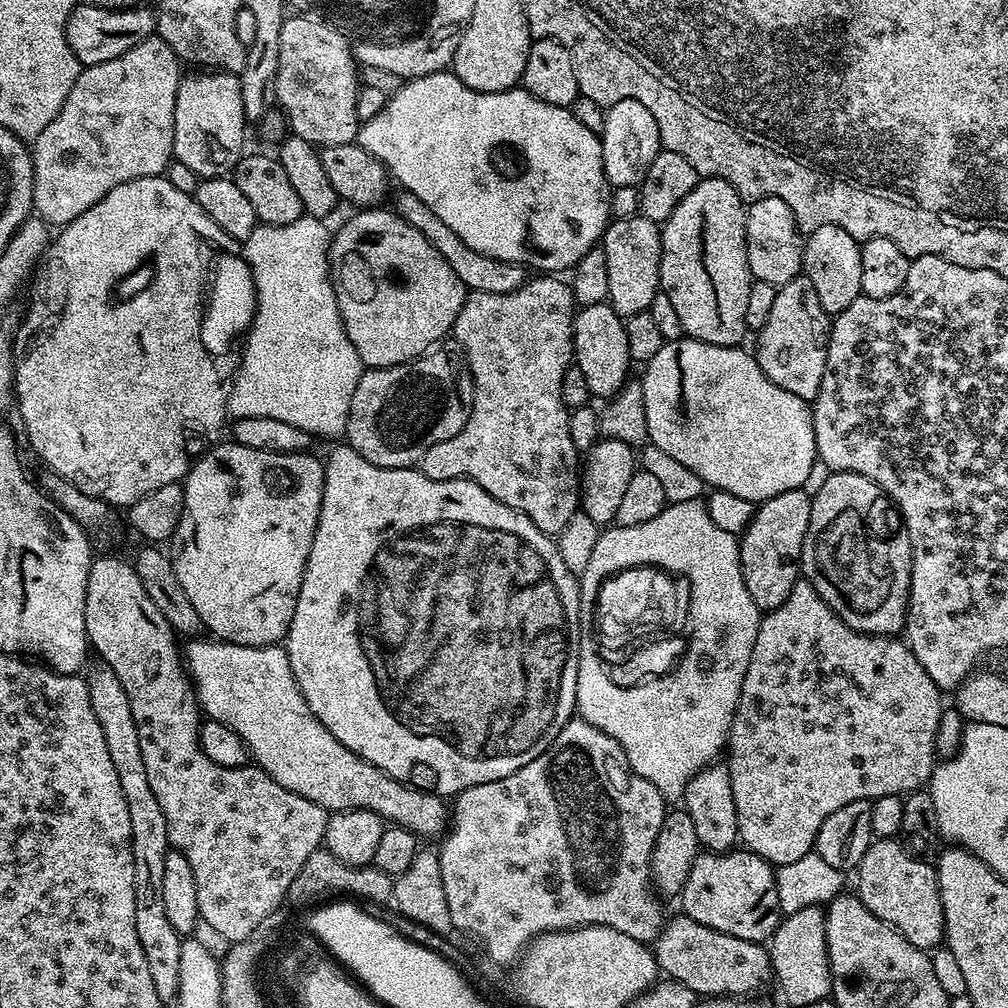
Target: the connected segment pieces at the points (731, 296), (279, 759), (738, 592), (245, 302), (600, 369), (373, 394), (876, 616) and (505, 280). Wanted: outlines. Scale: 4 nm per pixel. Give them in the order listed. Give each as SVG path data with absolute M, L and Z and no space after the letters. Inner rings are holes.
M717 176L697 179L694 190L678 202L674 214L665 220L660 229L660 291L670 298L674 311L682 321L684 336L690 340L701 340L714 346L743 345L744 336L749 335L746 326L746 302L750 298L750 286L754 279L748 265L746 246L746 202L726 182Z
M215 638L204 639L189 639L182 648L182 660L188 675L192 677L201 713L209 720L217 720L234 729L238 738L246 742L248 755L254 761L255 767L261 768L270 778L274 778L278 786L322 806L329 814L345 812L351 808L365 808L378 814L386 822L408 828L420 838L436 835L439 837L447 829L450 812L439 795L422 792L419 788L395 780L390 774L378 770L378 766L346 750L346 746L342 746L342 742L338 742L338 738L334 738L334 734L326 730L326 726L316 717L314 710L310 710L290 670L287 647L280 644L225 644L223 640Z
M691 500L690 502L678 502L677 504L668 504L658 514L654 514L654 518L650 518L650 522L642 522L638 526L622 526L616 524L615 526L608 526L599 533L597 542L595 543L594 550L591 551L591 557L587 561L586 568L582 570L578 576L578 583L580 585L580 611L586 614L590 610L590 606L593 605L592 598L595 596L597 587L599 586L602 577L608 576L608 573L613 570L618 570L620 564L626 564L628 562L634 562L634 568L638 570L650 570L654 572L656 576L662 576L666 580L686 580L690 578L691 584L696 588L696 605L694 602L688 602L685 604L686 609L690 611L690 624L666 624L666 620L660 620L658 618L658 612L652 612L652 608L646 608L648 612L642 612L640 606L624 606L620 608L620 614L622 618L626 618L624 622L620 620L614 620L614 640L606 640L606 638L589 638L580 645L580 657L578 658L578 686L576 687L576 712L579 719L590 722L590 726L598 726L598 730L602 730L606 734L610 734L610 738L614 738L618 742L618 746L622 746L622 750L626 754L628 764L640 775L642 778L646 778L646 782L650 782L650 786L654 786L658 790L658 794L664 796L665 801L672 802L672 800L679 801L684 795L686 786L690 782L690 778L694 778L694 774L698 774L703 768L708 767L717 759L716 756L725 751L728 742L728 731L732 725L732 719L734 718L734 710L736 709L736 703L740 697L740 691L742 690L742 678L746 678L746 666L750 666L750 654L754 650L754 638L758 638L758 626L760 625L760 617L762 615L759 606L754 602L754 598L750 594L750 590L746 590L746 582L742 578L742 566L740 565L740 542L737 536L734 534L726 534L726 530L721 530L710 518L707 507L700 500ZM688 627L692 627L695 631L695 637L692 639L692 644L684 651L684 657L680 660L674 660L679 662L679 669L675 672L675 675L668 676L664 680L656 680L656 674L658 670L646 670L646 672L640 672L640 686L632 690L622 690L619 686L613 686L608 683L608 680L604 677L604 672L601 671L601 666L596 662L595 656L592 656L592 642L648 642L648 644L654 644L654 642L660 642L660 640L666 640L666 638L674 638L678 634L684 634Z
M241 255L224 256L216 264L210 276L208 303L200 327L202 344L214 358L221 358L232 346L236 336L245 333L252 323L256 311L256 283L248 261Z
M611 304L586 305L577 311L576 319L572 321L572 350L575 367L582 370L593 397L611 398L629 383L628 367L633 363L630 346L626 346L624 320Z
M452 342L433 346L424 355L405 364L361 371L354 398L350 398L347 443L374 466L411 468L419 465L430 446L446 442L446 438L454 438L454 434L458 434L458 430L466 426L466 418L472 409L473 391L472 375L464 352Z
M832 472L822 485L822 490L812 497L812 509L810 510L810 526L806 526L806 538L802 542L802 554L800 555L800 570L803 579L808 580L818 590L818 594L854 630L864 632L868 636L891 636L903 633L904 621L908 618L908 595L912 589L912 543L910 534L904 526L904 518L900 515L900 509L884 495L883 490L870 478L866 478L857 472Z
M403 190L397 193L394 205L396 215L410 222L410 226L414 226L414 230L418 230L418 234L422 234L422 238L426 238L426 242L430 242L430 246L434 246L434 250L438 250L438 254L442 254L446 262L450 262L450 270L458 274L469 293L510 294L521 288L529 279L530 272L525 265L502 262L498 258L478 254L478 250L470 250L470 246L466 246L466 242L462 242L462 238L458 238L458 234L454 234L454 230L450 230L450 226L446 226L446 222L442 222L442 218L438 218L438 214L434 214L434 210L430 210L430 206L426 206L426 202L418 198L418 194L410 194Z

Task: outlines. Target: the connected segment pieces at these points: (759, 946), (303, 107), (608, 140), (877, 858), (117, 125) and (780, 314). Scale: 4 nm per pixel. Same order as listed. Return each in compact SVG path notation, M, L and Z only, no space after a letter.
M683 914L669 919L660 931L660 937L654 941L656 963L659 971L669 980L683 982L696 992L697 997L711 998L714 996L731 996L733 998L748 998L773 979L772 959L768 957L768 948L763 943L734 938L734 934L726 934L704 926L702 922L694 922L694 918Z
M292 14L285 19L282 26L282 34L278 38L278 78L276 79L276 99L275 103L279 111L282 113L287 127L290 129L291 135L298 138L306 138L306 142L317 145L320 148L329 148L330 146L338 146L339 144L350 144L357 139L360 131L361 120L358 118L358 110L356 109L356 96L359 94L362 84L358 79L358 65L354 55L353 45L350 43L349 37L345 36L339 28L333 28L327 20L312 16L304 16L308 14Z
M637 100L614 102L614 106L607 108L604 130L599 133L599 137L606 178L613 188L637 187L644 180L646 170L650 170L650 162L654 162L662 150L658 122L654 122L654 114Z
M873 839L855 873L854 892L870 914L897 928L911 944L925 950L935 950L946 940L944 907L940 897L940 879L936 877L935 867L927 862L927 859L913 855L899 839Z
M156 34L149 36L138 46L126 50L126 54L122 54L118 58L110 58L110 62L98 62L81 67L74 90L70 90L70 94L66 94L66 102L62 102L62 110L58 110L58 118L54 118L54 122L50 122L50 126L46 126L46 130L42 130L42 134L38 134L38 138L31 141L30 144L32 169L34 170L32 207L37 217L48 226L54 226L54 224L56 224L55 226L66 225L86 210L90 210L90 206L94 206L106 194L110 194L110 190L114 190L114 186L122 186L122 182L130 182L143 176L159 176L167 173L168 165L174 159L172 151L174 146L174 102L182 79L180 67L182 67L181 59Z
M801 274L779 285L770 318L766 318L766 326L762 326L758 334L760 341L754 347L760 369L782 386L782 390L790 390L790 394L798 394L803 400L815 401L826 370L829 331L830 314L822 310L822 302L818 302L818 294L814 294L814 286L807 276Z

